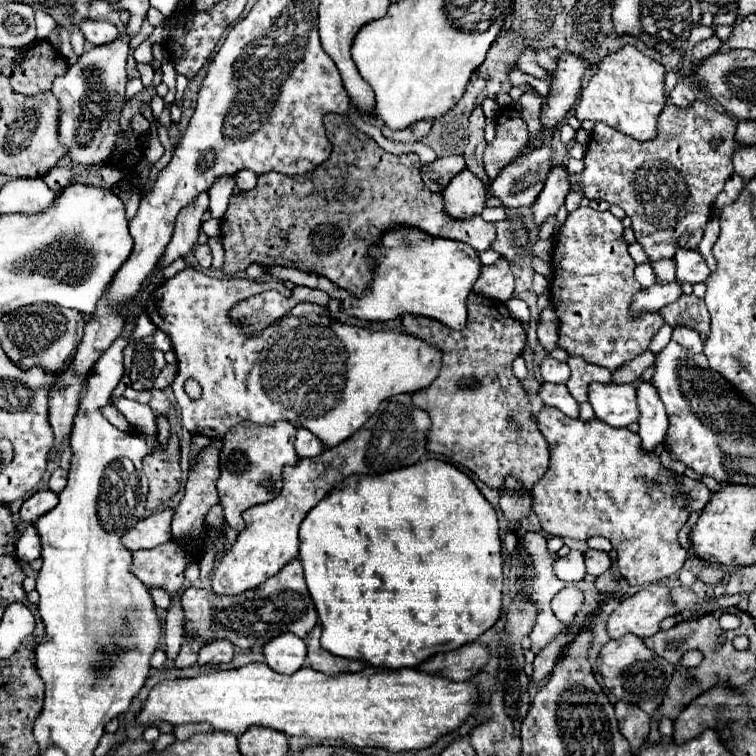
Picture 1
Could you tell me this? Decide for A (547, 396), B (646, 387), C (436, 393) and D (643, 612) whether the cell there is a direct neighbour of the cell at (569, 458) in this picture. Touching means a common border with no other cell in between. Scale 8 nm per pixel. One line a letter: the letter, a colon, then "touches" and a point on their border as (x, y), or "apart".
A: touches (561, 411)
B: touches (641, 443)
C: touches (548, 454)
D: touches (648, 586)

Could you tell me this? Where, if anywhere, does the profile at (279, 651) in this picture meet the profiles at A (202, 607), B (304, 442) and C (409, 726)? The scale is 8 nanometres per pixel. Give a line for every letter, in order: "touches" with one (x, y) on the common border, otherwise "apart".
A: touches (282, 634)
B: apart
C: touches (280, 672)

